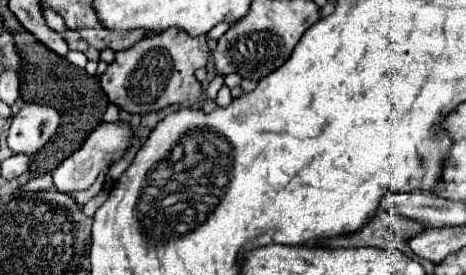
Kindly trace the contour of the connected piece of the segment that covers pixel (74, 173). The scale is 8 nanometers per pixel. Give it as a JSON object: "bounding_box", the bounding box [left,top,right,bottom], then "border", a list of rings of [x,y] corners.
{"bounding_box":[53,122,135,194],"border":[[[103,122],[103,124],[99,124],[91,132],[91,136],[85,140],[85,144],[75,154],[71,154],[67,160],[63,160],[57,166],[57,170],[53,172],[53,180],[55,180],[57,190],[71,194],[71,192],[89,188],[95,182],[95,178],[99,176],[99,172],[113,166],[117,160],[121,160],[125,156],[125,152],[131,148],[133,140],[135,140],[135,130],[127,122]]]}

